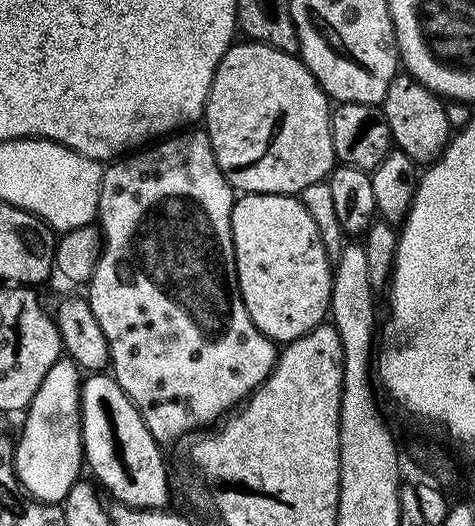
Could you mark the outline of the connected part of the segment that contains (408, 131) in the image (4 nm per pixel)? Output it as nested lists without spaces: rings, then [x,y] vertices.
[[[397,74],[390,82],[390,90],[386,90],[382,107],[390,126],[392,143],[417,166],[435,164],[444,155],[444,148],[454,132],[447,122],[444,106],[445,101],[441,97],[407,74]]]

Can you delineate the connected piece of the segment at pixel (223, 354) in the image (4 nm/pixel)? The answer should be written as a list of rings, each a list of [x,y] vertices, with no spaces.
[[[184,130],[179,134],[169,135],[151,146],[145,146],[109,163],[103,169],[100,178],[100,211],[98,213],[102,247],[92,279],[86,285],[88,305],[94,318],[98,318],[100,332],[108,343],[111,375],[118,382],[121,390],[134,402],[134,406],[142,414],[150,434],[161,446],[167,446],[171,440],[178,439],[183,432],[191,433],[201,426],[215,425],[221,417],[231,413],[237,405],[247,400],[255,392],[257,386],[272,372],[272,367],[276,365],[278,359],[277,345],[269,336],[264,336],[254,326],[236,282],[236,251],[232,241],[234,189],[216,164],[214,150],[207,131],[192,131],[196,130]]]

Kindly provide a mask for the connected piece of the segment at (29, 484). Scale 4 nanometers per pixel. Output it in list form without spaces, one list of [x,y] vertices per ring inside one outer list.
[[[61,358],[54,362],[54,366],[46,373],[46,378],[38,387],[33,400],[29,402],[24,417],[24,437],[14,444],[14,463],[16,466],[16,479],[19,480],[21,489],[31,499],[40,501],[41,504],[63,505],[64,500],[81,479],[82,461],[84,460],[84,443],[80,433],[80,386],[82,372],[71,358]]]

